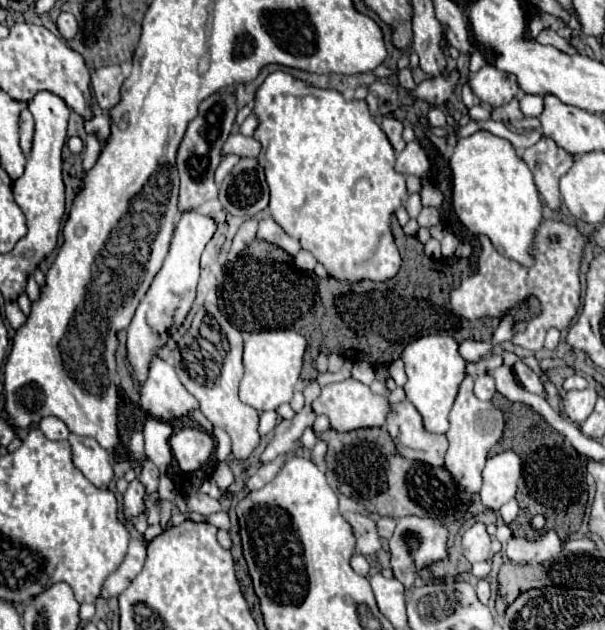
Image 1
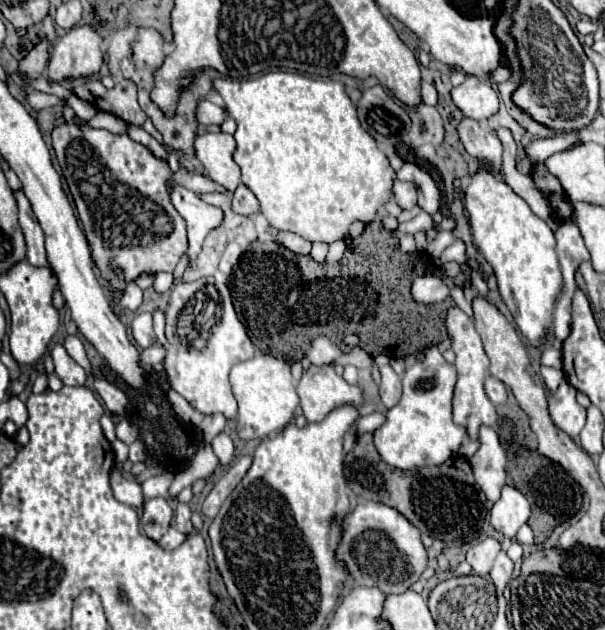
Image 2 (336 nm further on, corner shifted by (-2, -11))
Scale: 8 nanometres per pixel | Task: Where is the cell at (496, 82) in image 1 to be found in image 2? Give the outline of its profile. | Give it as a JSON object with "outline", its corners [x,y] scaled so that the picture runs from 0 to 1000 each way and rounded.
{"outline":[[[772,119],[772,125],[752,138],[745,154],[765,183],[785,192],[802,192],[825,176],[825,154],[812,132],[802,132],[782,119]]]}

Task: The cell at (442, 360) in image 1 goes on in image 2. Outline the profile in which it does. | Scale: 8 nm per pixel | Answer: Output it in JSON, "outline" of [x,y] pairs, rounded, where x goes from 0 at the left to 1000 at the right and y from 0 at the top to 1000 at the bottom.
{"outline":[[[722,551],[702,554],[702,573],[686,576],[666,595],[666,630],[640,652],[640,668],[620,684],[620,710],[636,735],[666,748],[686,741],[716,741],[755,722],[769,694],[769,681],[745,665],[749,611],[755,605],[752,583],[742,579]]]}

